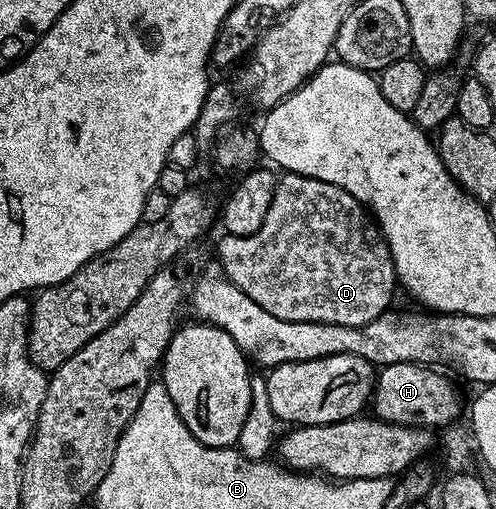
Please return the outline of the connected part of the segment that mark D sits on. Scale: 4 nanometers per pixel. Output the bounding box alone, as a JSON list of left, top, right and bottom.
[217,172,399,326]

